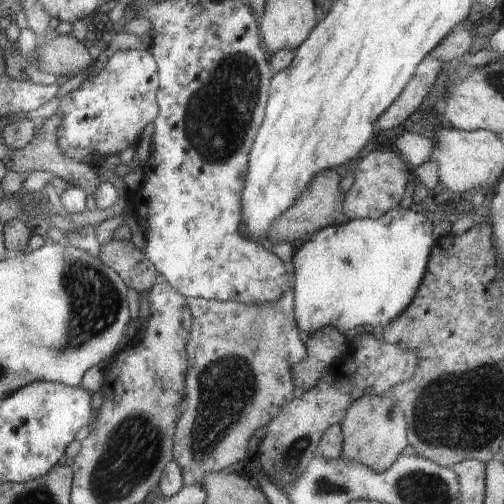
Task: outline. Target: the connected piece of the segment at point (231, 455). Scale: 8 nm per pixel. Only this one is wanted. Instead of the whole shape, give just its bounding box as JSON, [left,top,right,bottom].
[175,290,306,485]

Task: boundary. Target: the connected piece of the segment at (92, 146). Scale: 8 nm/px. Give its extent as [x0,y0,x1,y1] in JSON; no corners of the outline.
[55,49,160,163]

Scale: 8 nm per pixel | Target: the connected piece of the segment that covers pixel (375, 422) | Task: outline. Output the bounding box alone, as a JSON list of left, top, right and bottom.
[340,395,406,472]

